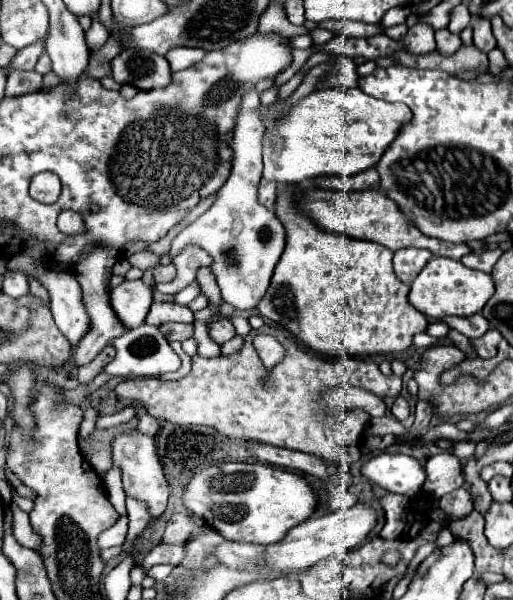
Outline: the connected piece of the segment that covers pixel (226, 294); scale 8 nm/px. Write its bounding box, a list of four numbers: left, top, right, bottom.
[170,88,286,310]

